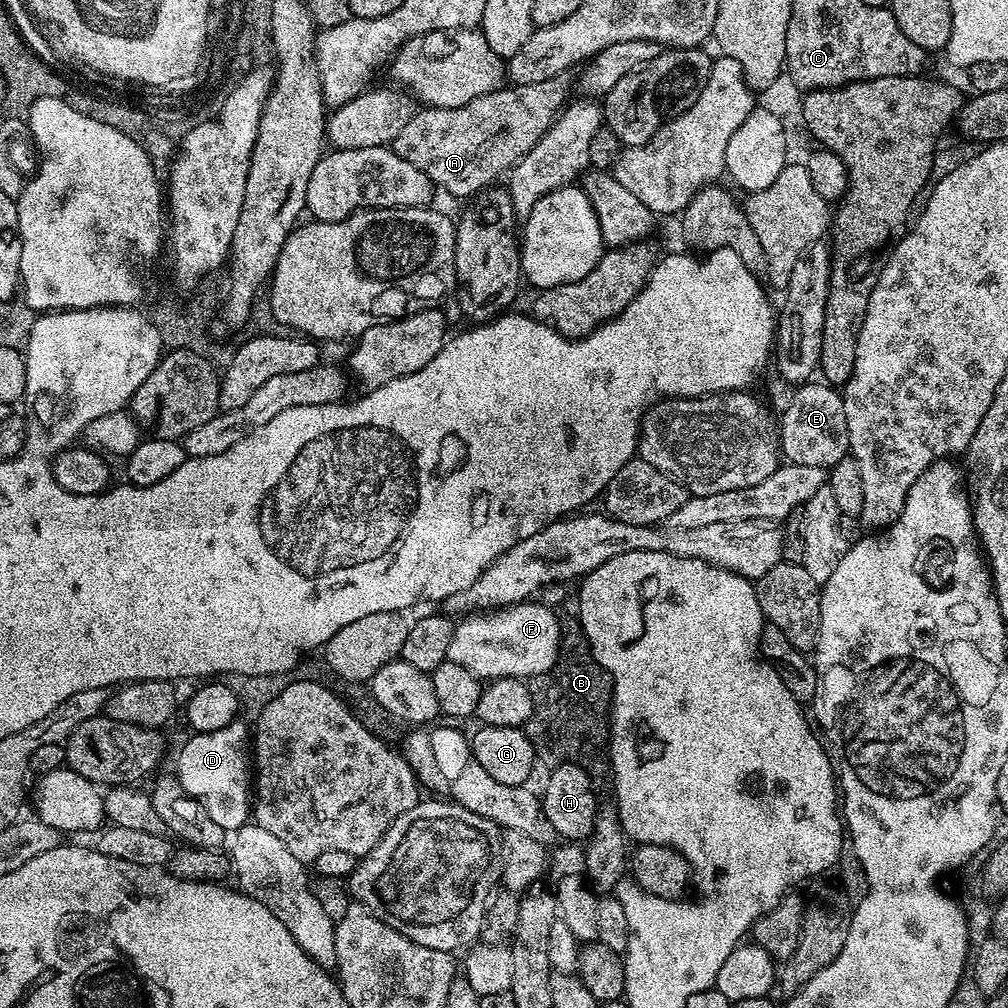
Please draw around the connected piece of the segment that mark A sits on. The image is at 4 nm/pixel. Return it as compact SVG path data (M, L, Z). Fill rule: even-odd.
M568 72L558 74L554 78L546 78L546 82L533 84L512 84L501 86L490 94L482 94L482 98L474 98L474 102L466 102L466 106L457 108L421 107L398 130L398 138L394 138L390 145L398 158L406 158L413 166L418 166L422 174L432 179L437 189L445 188L452 196L475 197L493 182L505 175L516 163L540 141L542 134L550 130L557 116L564 111L569 103L568 91L574 88L574 80Z

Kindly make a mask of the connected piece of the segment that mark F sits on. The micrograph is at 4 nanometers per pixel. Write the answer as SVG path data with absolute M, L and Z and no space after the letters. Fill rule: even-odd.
M523 602L501 607L499 610L488 610L483 614L472 614L464 621L456 624L454 634L450 638L448 659L458 662L458 666L466 666L470 674L481 681L491 682L502 676L517 678L535 678L538 674L546 674L550 666L556 664L560 657L560 622L561 617L555 616L553 609L543 602Z

